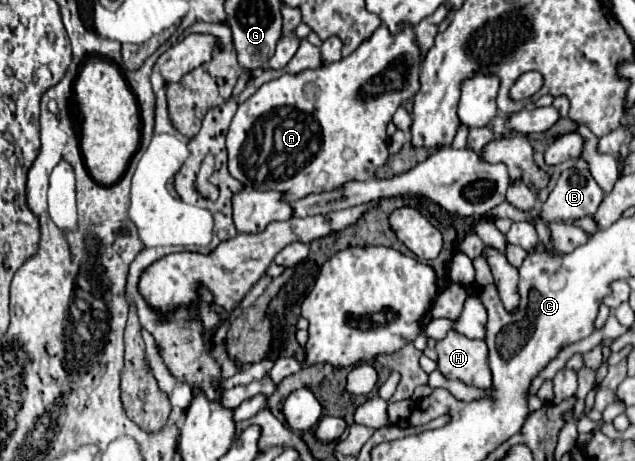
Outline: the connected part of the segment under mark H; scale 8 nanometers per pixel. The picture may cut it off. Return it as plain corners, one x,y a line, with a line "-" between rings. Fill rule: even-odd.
448,332
444,340
436,342
438,370
448,380
460,380
476,388
492,388
492,372
488,366
488,348
484,340
470,340
458,332

